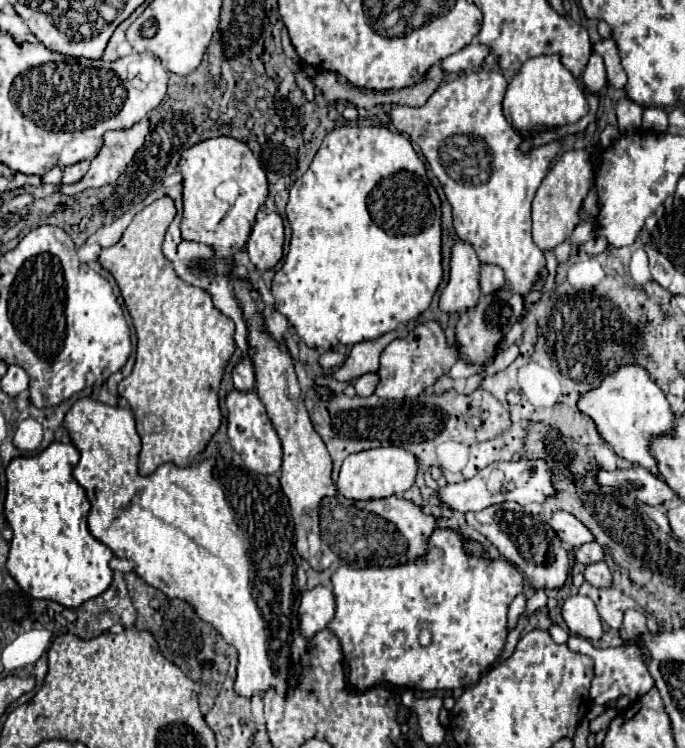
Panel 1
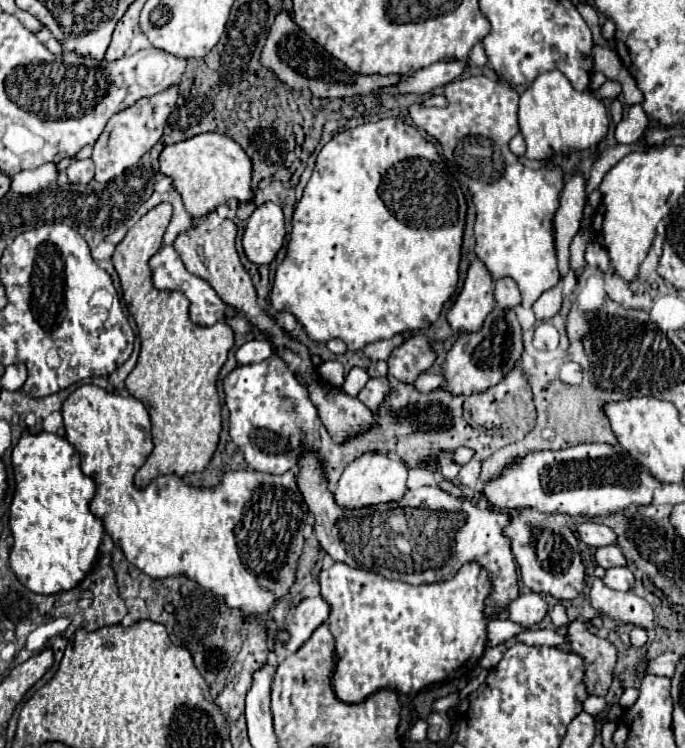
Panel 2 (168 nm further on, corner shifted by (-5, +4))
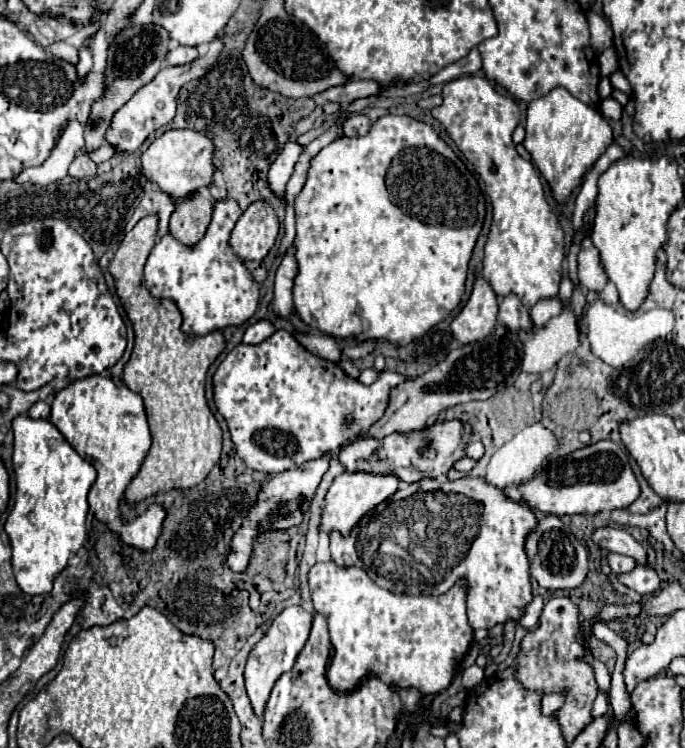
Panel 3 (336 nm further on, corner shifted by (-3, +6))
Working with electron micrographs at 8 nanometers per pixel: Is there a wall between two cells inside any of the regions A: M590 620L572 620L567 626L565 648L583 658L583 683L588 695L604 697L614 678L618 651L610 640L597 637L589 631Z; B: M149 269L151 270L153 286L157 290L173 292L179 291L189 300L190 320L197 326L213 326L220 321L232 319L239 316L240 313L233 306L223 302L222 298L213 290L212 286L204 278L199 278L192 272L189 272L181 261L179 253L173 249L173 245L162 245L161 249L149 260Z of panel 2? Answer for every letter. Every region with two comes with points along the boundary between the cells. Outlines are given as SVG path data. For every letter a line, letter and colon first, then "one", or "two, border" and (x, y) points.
A: one
B: one

